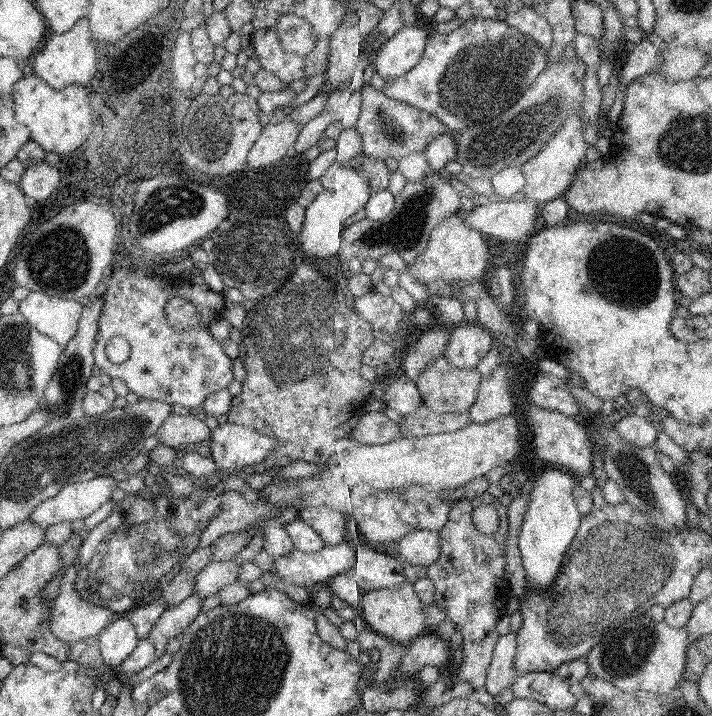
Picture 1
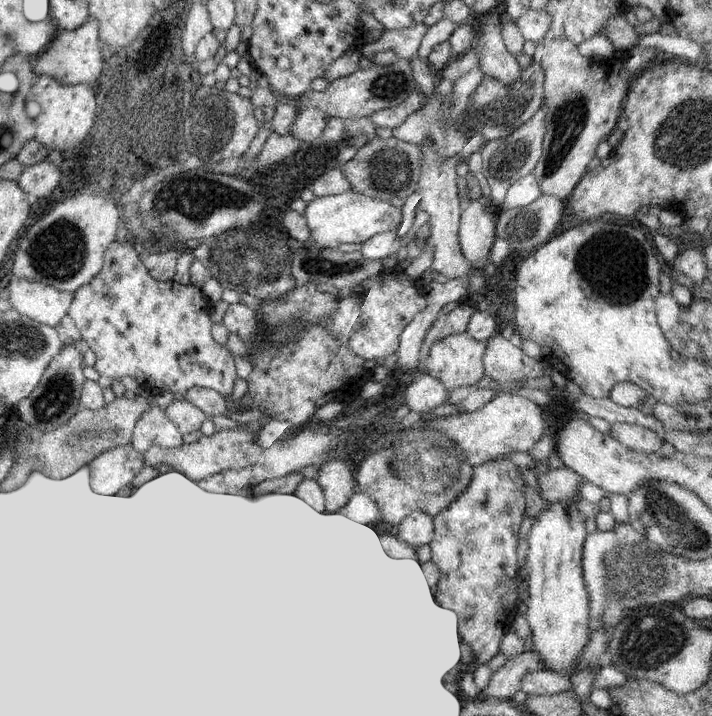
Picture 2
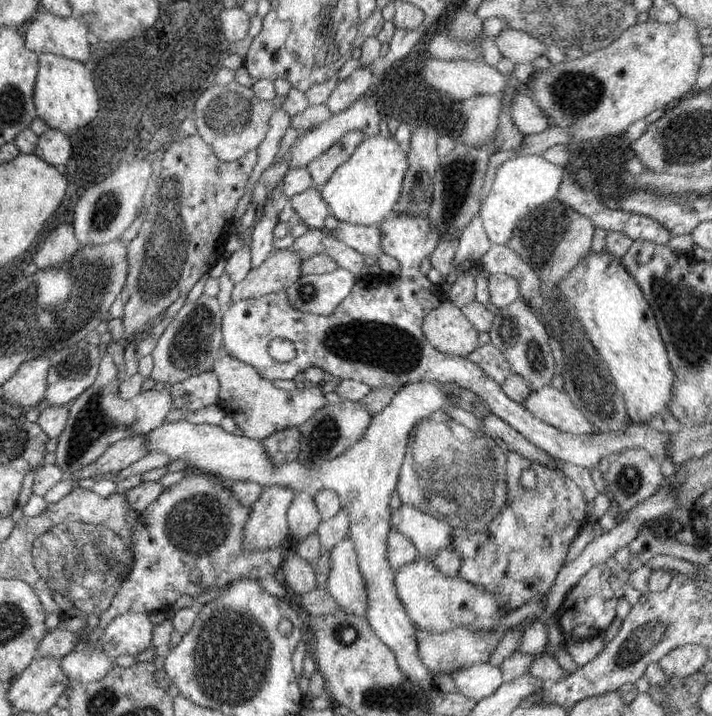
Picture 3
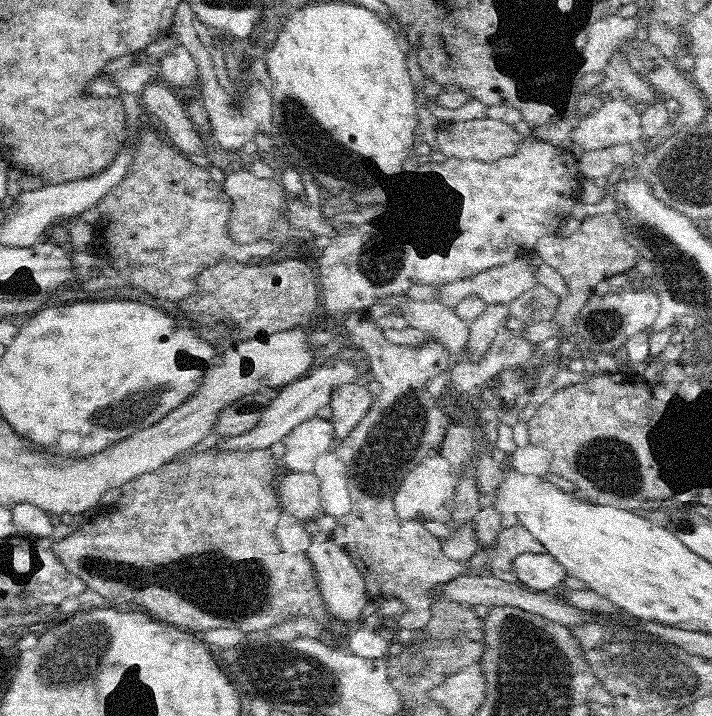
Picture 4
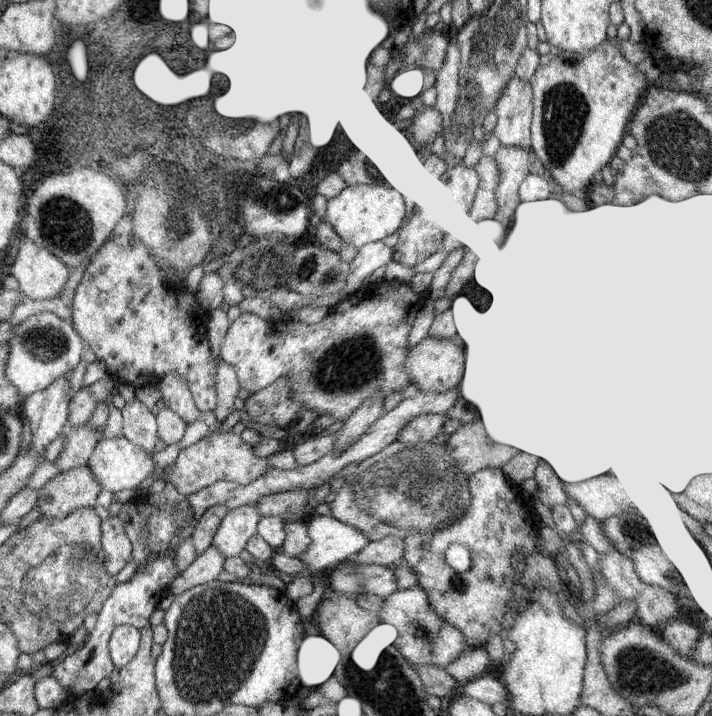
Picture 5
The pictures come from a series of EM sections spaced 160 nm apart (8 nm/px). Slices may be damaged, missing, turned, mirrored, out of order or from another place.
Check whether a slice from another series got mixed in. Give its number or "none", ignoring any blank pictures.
4

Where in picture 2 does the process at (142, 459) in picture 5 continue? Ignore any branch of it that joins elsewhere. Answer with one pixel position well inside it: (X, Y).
(112, 472)

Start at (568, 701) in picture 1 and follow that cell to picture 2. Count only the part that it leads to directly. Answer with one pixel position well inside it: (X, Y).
(537, 683)

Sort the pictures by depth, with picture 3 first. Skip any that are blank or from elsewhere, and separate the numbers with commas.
3, 5, 2, 1

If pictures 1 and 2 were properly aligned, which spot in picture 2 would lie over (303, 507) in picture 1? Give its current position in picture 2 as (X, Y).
(307, 469)

